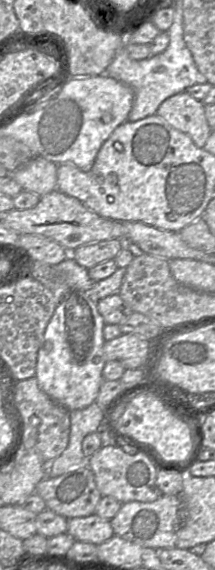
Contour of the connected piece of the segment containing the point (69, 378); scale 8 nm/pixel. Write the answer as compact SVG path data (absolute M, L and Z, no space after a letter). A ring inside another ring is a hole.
M70 289L60 301L43 335L35 378L41 390L68 411L94 403L103 383L105 322L90 292Z

